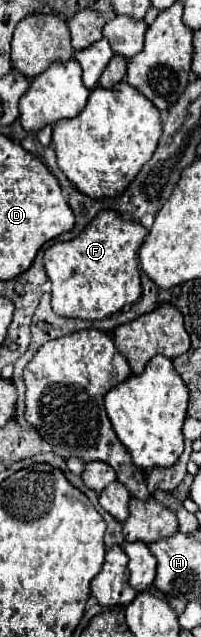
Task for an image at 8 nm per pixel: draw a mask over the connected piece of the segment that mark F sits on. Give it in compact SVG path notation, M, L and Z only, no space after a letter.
M101 210L77 238L69 242L51 244L45 250L45 270L53 284L53 292L51 292L53 312L65 318L101 320L137 302L137 298L141 296L137 250L141 248L145 236L147 236L147 230L137 220L123 220L115 210Z

